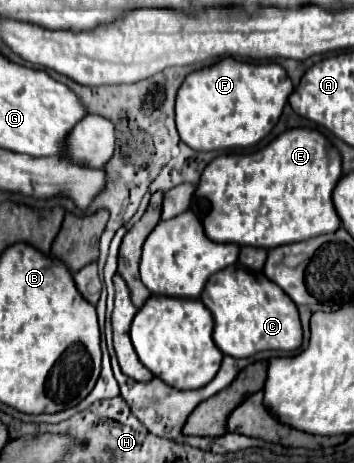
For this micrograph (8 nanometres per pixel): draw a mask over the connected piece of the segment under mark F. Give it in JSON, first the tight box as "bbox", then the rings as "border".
{"bbox":[176,57,294,151],"border":[[[224,57],[218,63],[190,73],[176,95],[176,127],[182,141],[196,151],[218,151],[230,147],[250,147],[264,139],[278,123],[294,85],[278,63],[248,63]]]}

